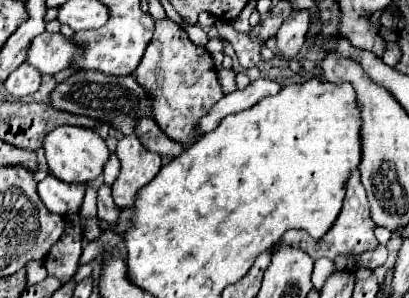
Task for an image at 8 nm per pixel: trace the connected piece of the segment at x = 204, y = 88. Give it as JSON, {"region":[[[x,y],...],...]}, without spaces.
{"region":[[[170,17],[156,19],[154,37],[148,43],[148,49],[134,75],[152,97],[154,119],[160,129],[164,129],[170,139],[184,145],[196,143],[194,139],[200,117],[204,117],[204,113],[208,113],[208,109],[212,109],[212,105],[224,97],[210,53],[204,47],[194,45],[184,27]]]}

